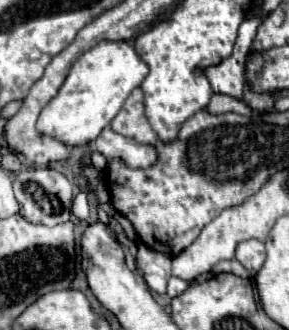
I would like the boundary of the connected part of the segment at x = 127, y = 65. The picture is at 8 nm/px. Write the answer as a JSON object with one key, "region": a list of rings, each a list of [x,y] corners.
{"region":[[[99,42],[99,46],[87,50],[75,66],[71,66],[71,72],[67,74],[57,96],[43,108],[37,120],[37,130],[59,138],[69,146],[85,146],[111,124],[125,98],[141,86],[145,76],[147,64],[137,56],[131,42]]]}

